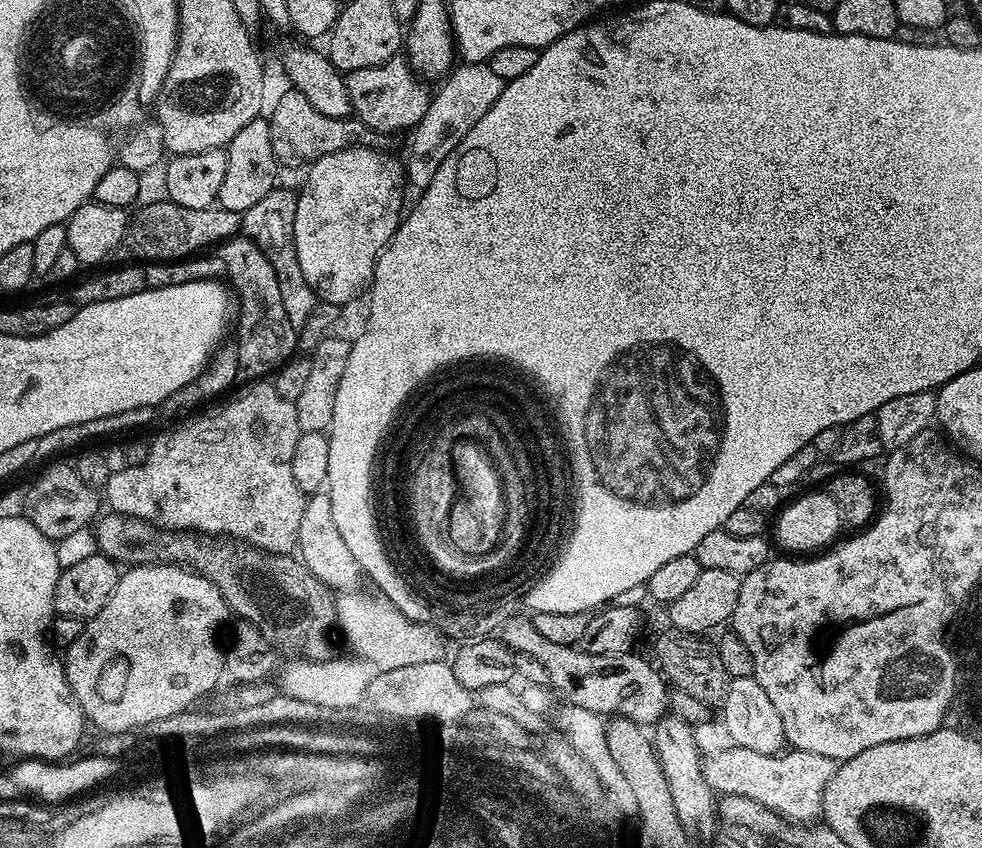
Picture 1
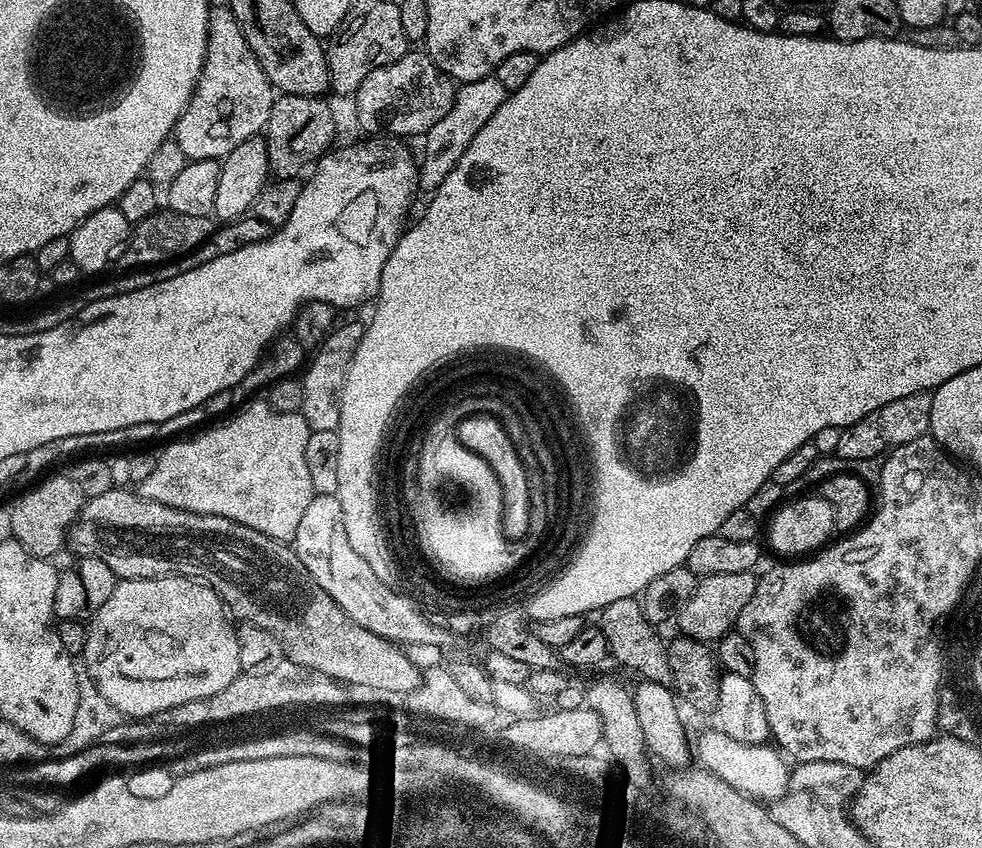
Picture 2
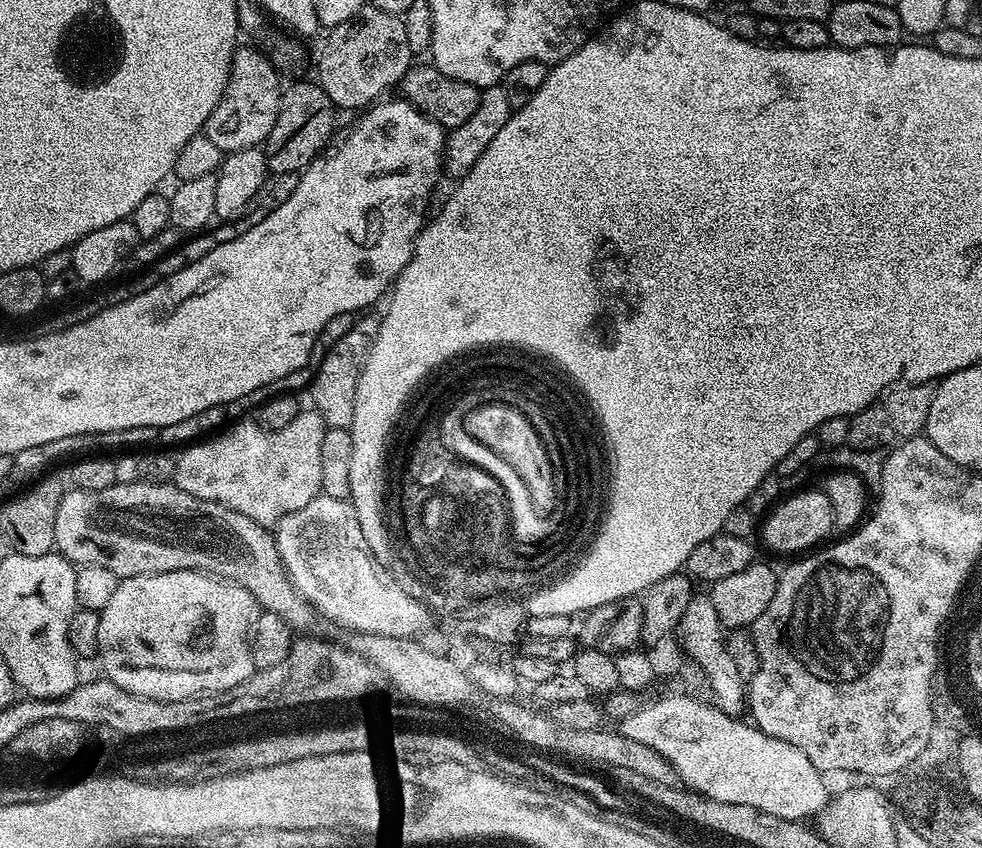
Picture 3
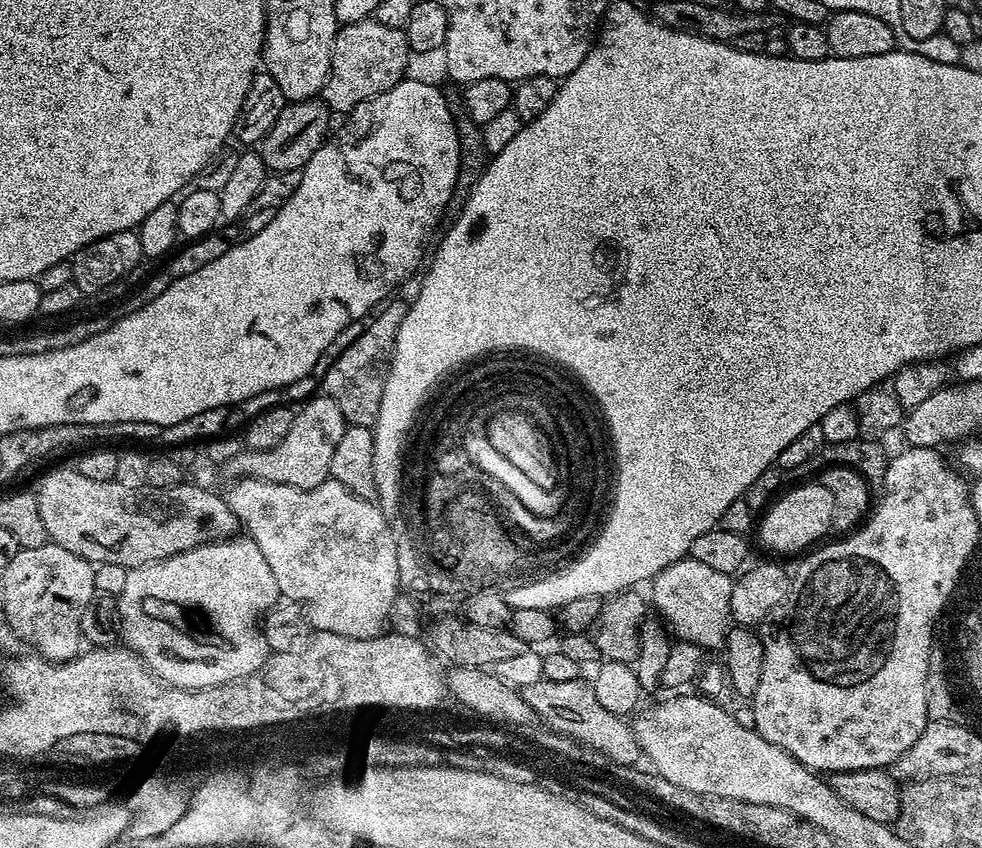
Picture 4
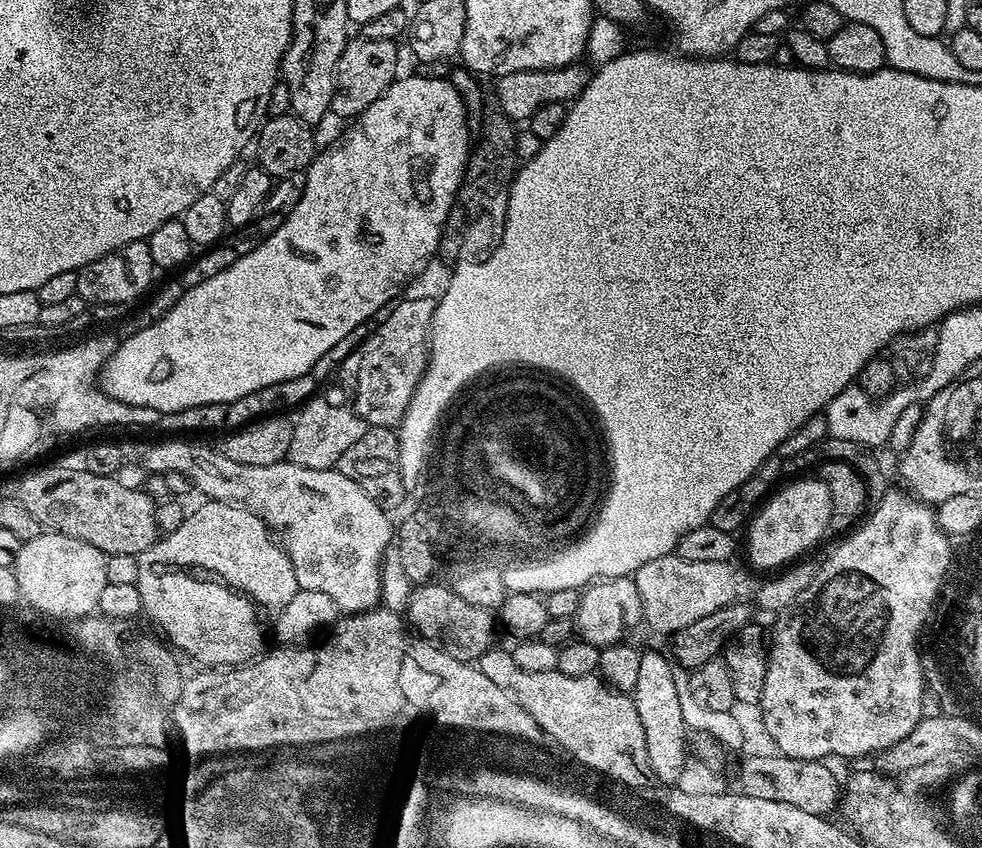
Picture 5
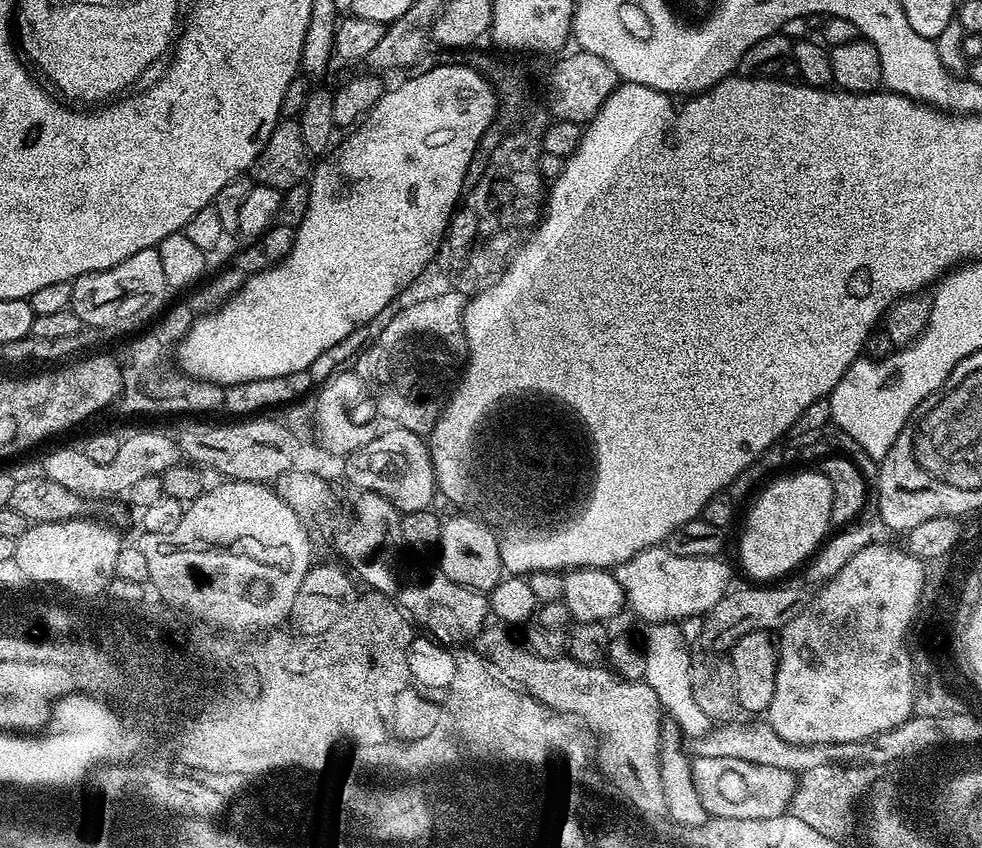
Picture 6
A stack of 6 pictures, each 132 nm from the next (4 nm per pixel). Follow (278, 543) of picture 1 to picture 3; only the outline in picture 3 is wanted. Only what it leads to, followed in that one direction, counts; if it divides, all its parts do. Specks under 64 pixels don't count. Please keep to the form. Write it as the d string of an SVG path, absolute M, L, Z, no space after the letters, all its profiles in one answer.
M301 410L290 426L273 432L255 419L241 419L211 438L189 443L188 449L175 457L174 483L194 498L218 502L254 522L275 526L286 514L302 510L306 502L321 495L325 427L314 410Z

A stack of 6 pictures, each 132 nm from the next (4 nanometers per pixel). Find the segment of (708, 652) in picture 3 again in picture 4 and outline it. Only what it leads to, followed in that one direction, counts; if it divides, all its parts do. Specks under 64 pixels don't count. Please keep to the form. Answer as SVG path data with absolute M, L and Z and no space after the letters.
M685 558L666 566L658 575L652 577L650 604L660 611L659 619L676 640L696 644L701 650L720 650L726 642L732 620L730 594L733 583L733 577L713 570L703 562Z

